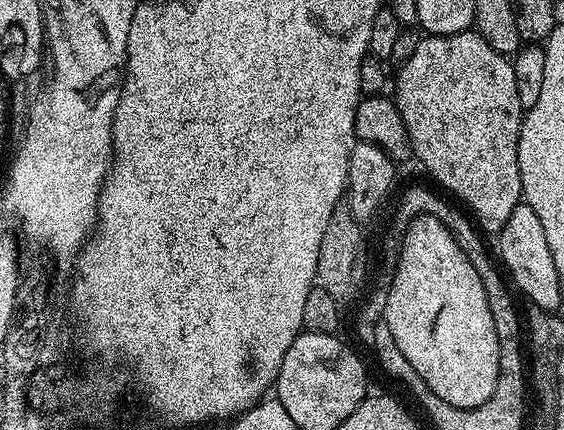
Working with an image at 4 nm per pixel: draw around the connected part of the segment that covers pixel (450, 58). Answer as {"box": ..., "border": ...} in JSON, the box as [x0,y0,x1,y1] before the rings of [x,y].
{"box":[392,31,524,235],"border":[[[467,31],[465,33],[457,33],[456,35],[444,35],[443,37],[423,36],[419,40],[416,51],[412,51],[412,59],[401,62],[397,68],[398,82],[394,85],[392,97],[398,103],[398,110],[404,119],[404,127],[408,131],[408,139],[410,140],[409,152],[412,154],[412,157],[414,153],[415,159],[451,193],[451,195],[449,194],[451,198],[459,197],[463,201],[461,204],[472,214],[477,228],[483,234],[497,235],[504,227],[504,223],[508,223],[508,219],[512,216],[512,211],[516,211],[516,207],[522,201],[518,144],[520,143],[520,127],[522,126],[524,110],[520,103],[520,95],[516,91],[516,75],[514,74],[511,58],[507,54],[497,53],[477,31]]]}

